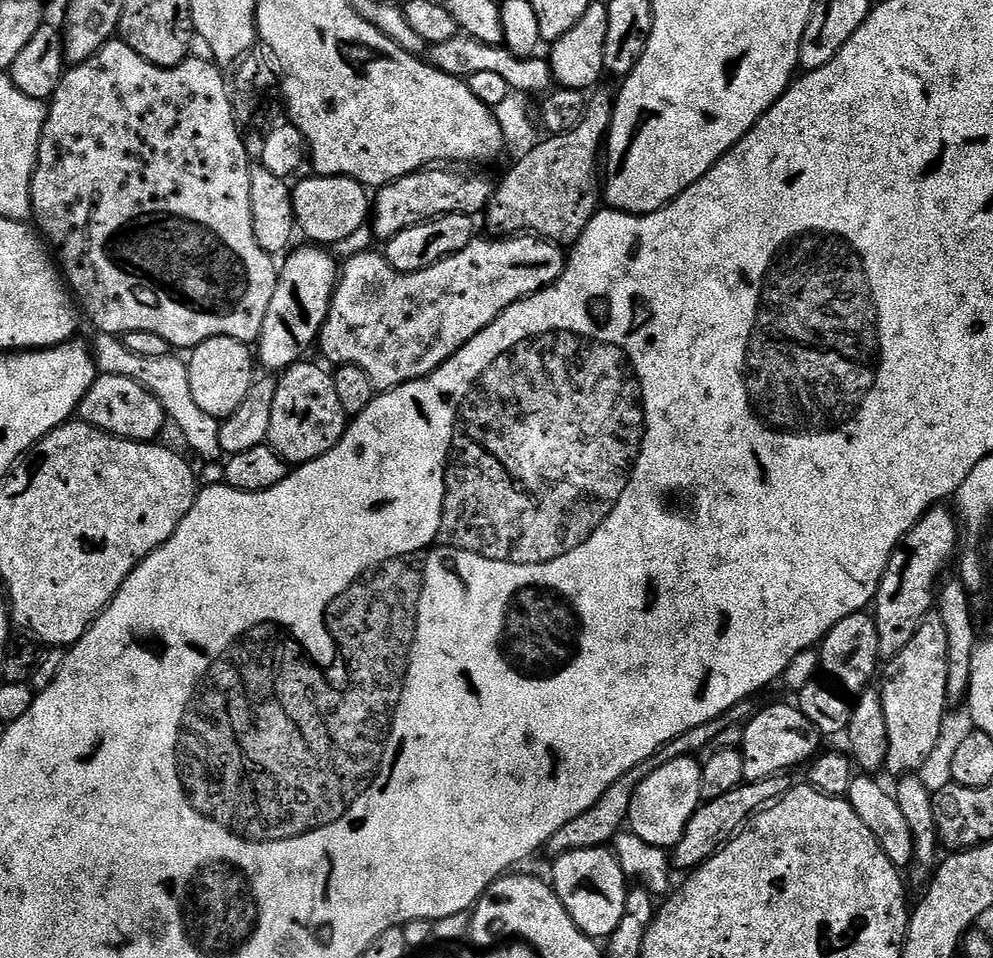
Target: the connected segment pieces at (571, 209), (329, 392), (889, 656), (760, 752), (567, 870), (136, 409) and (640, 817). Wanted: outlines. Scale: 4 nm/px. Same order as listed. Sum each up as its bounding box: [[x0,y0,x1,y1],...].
[[482,96,614,246],[267,362,350,466],[874,506,962,661],[742,704,822,781],[550,848,630,938],[78,375,166,443],[628,756,703,850]]

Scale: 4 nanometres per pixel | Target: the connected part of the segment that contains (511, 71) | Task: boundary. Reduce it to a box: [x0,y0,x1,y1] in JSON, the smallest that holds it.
[430,34,554,94]

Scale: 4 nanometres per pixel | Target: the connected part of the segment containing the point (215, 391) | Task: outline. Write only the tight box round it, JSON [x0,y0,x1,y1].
[187,336,254,422]

